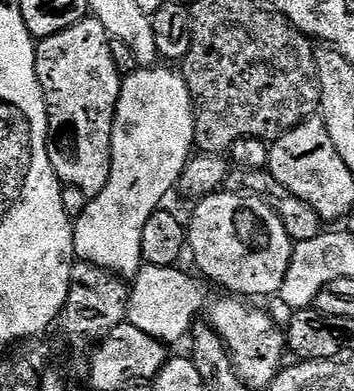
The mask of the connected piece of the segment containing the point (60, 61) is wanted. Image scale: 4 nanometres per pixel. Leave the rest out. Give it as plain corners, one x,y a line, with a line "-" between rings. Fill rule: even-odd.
87,17
63,33
40,40
37,49
37,76
45,94
45,108
49,114
49,160
58,179
65,187
83,189
90,197
98,195
111,177
111,133
115,109
121,96
123,75
112,60
110,37
99,20

